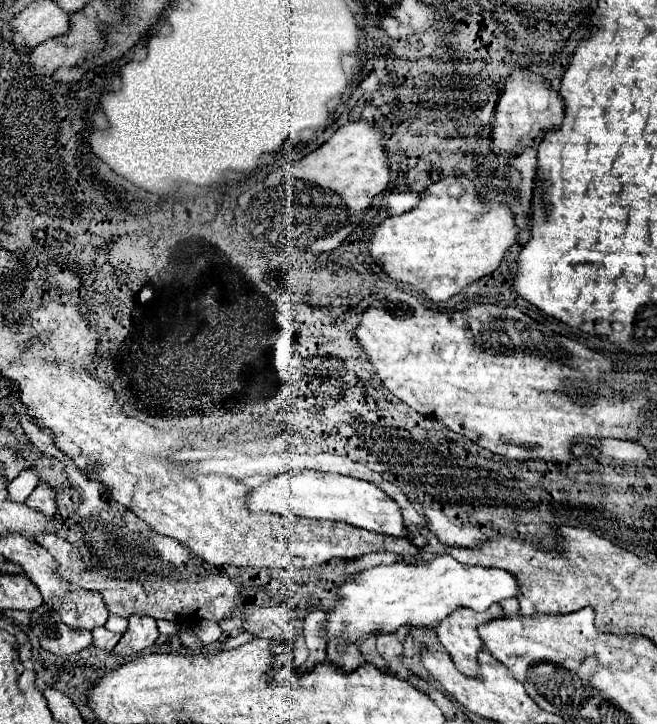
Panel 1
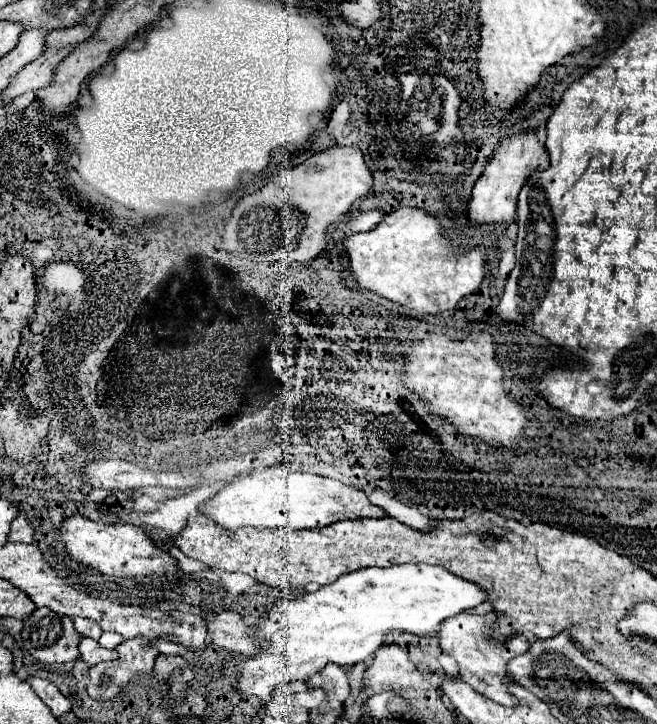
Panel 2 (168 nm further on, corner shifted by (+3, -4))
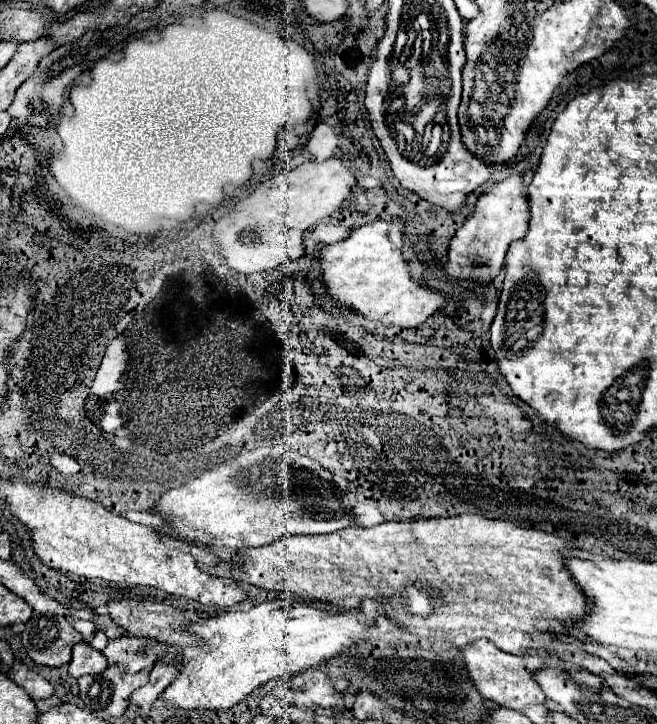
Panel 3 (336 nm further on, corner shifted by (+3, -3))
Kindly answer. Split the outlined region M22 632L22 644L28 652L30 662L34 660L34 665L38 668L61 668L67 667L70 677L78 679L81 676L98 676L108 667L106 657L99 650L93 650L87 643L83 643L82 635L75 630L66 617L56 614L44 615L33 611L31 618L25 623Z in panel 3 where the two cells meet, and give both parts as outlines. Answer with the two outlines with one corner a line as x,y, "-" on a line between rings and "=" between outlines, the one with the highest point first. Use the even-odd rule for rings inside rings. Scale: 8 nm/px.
33,611
25,625
22,644
28,652
28,660
40,664
34,665
38,668
61,668
69,665
72,647
83,642
80,632
62,615
42,616
=
79,642
72,647
71,660
66,666
70,677
98,676
108,667
106,657
99,650
93,650
87,643

